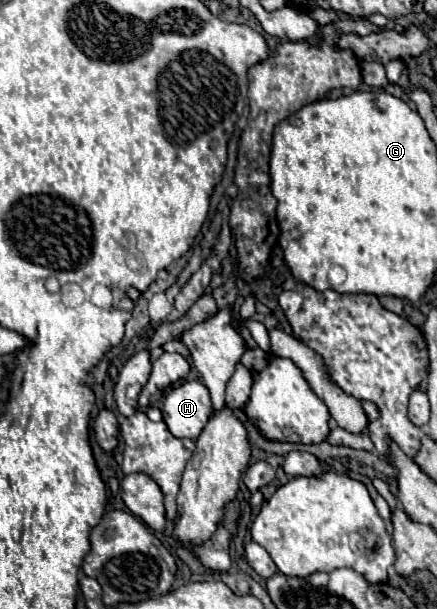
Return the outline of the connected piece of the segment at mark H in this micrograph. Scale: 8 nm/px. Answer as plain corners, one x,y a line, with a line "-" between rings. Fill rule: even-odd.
201,381
173,387
163,403
163,421
175,437
197,439
213,411
209,389

